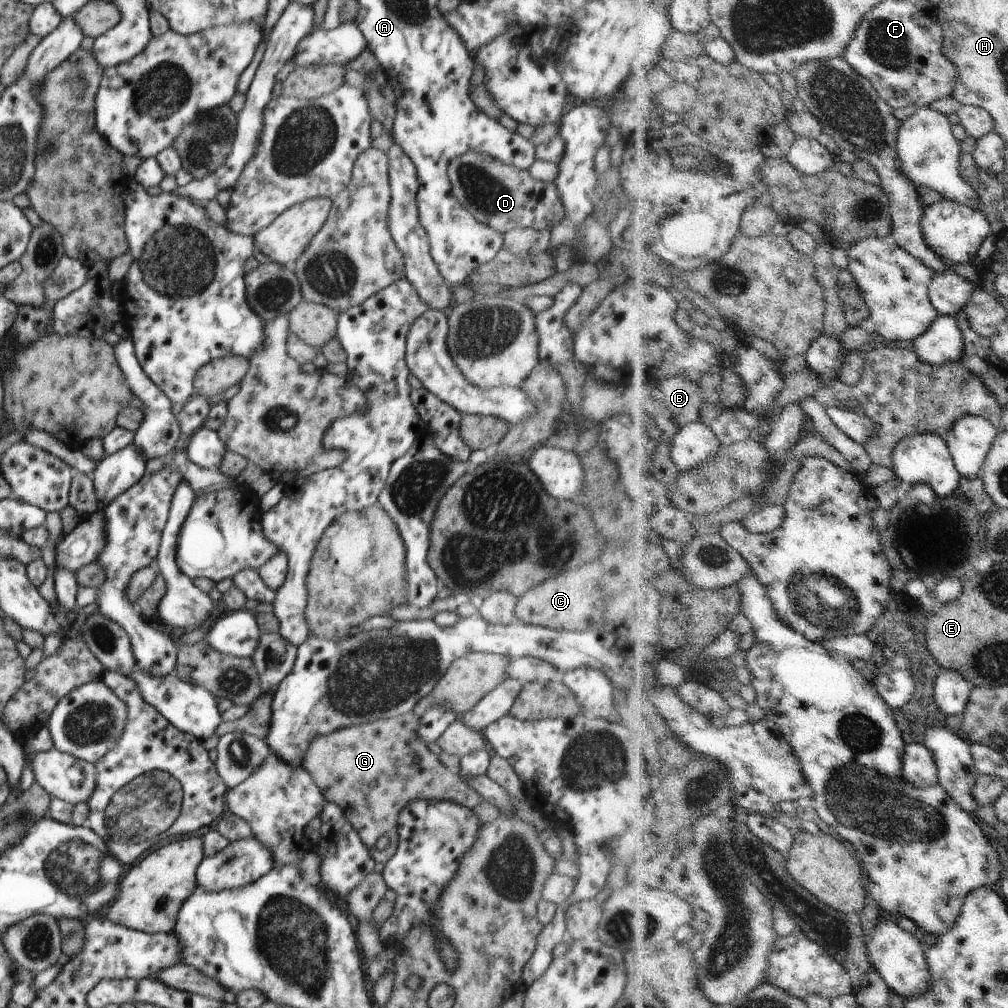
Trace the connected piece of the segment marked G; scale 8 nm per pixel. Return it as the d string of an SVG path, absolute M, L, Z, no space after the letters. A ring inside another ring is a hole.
M410 710L396 718L380 718L366 724L344 727L332 734L316 737L303 759L303 768L311 774L313 782L321 788L325 800L334 801L341 807L346 820L357 829L363 843L371 850L376 863L384 864L395 855L399 841L397 816L410 801L416 799L454 801L472 810L484 800L474 788L458 776L456 771L446 768L440 763L438 757L428 750L427 744L417 733L420 719L420 716ZM381 836L388 836L390 844L388 848L378 852L374 844Z

